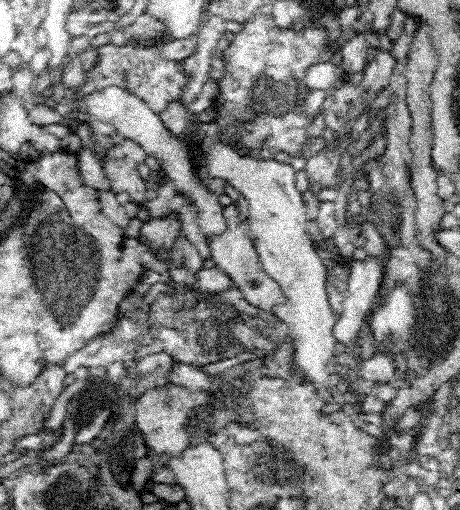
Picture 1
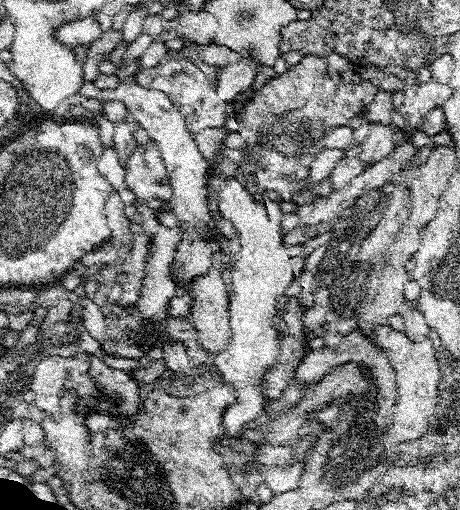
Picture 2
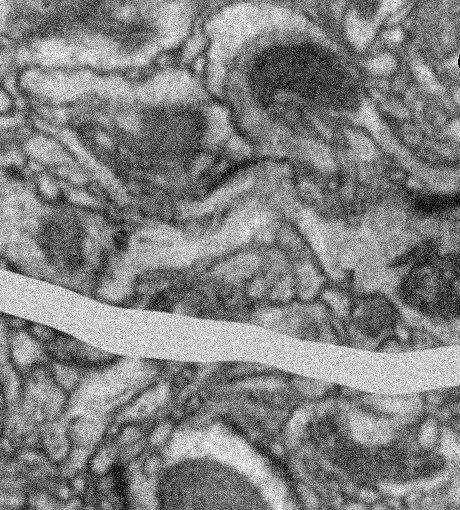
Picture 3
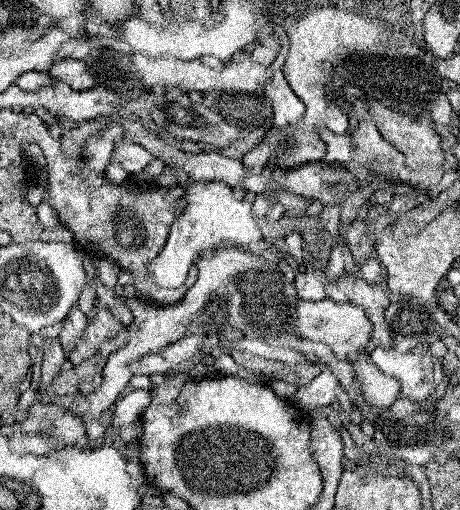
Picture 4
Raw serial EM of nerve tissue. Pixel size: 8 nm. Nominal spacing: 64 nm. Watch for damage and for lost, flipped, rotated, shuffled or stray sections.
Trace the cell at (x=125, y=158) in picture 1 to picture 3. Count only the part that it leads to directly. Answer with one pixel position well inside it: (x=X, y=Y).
(x=152, y=400)

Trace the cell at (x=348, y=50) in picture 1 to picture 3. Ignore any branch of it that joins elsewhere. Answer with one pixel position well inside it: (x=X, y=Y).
(x=47, y=150)

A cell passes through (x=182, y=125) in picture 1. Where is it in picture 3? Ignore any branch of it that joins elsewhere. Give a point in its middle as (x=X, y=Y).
(x=65, y=376)

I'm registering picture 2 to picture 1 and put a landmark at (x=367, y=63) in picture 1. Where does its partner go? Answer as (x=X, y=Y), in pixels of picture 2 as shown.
(x=390, y=147)

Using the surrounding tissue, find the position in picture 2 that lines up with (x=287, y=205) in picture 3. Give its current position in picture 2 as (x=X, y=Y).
(x=243, y=382)

